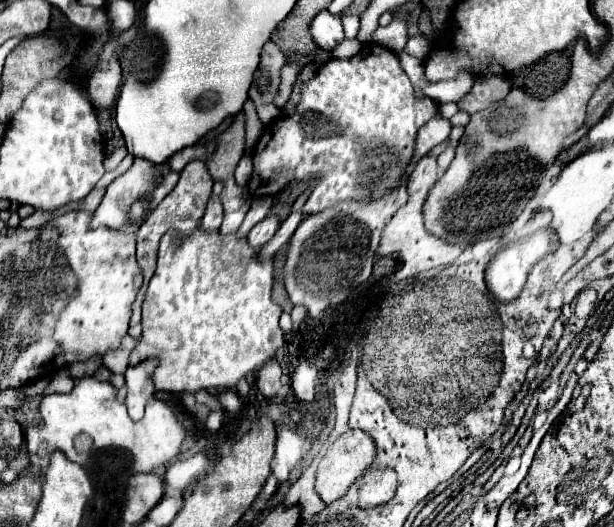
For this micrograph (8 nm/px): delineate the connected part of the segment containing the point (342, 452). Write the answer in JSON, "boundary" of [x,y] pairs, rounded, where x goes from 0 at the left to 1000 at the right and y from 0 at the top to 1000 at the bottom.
{"boundary":[[[586,812],[580,816],[567,816],[564,824],[557,824],[531,858],[531,865],[524,869],[521,884],[518,884],[518,907],[515,907],[515,934],[521,937],[521,945],[537,956],[550,945],[557,945],[567,926],[596,896],[596,888],[606,880],[606,873],[612,869],[612,839],[606,835],[606,827]]]}

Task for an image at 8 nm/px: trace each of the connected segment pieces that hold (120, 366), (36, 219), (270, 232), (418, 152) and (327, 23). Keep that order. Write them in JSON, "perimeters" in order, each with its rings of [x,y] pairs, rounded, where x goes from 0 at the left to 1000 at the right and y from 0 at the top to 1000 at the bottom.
{"perimeters":[[[[202,657],[179,664],[176,672],[169,672],[169,694],[179,698],[186,710],[202,710],[208,698],[208,676],[212,676],[212,664]]],[[[59,398],[52,410],[33,417],[33,433],[46,433],[46,436],[49,436],[49,433],[65,433],[65,429],[75,425],[75,421],[78,421],[78,406]]],[[[436,410],[436,414],[423,417],[423,421],[407,436],[407,444],[404,444],[404,463],[407,463],[410,471],[430,467],[430,463],[446,448],[446,440],[453,436],[453,429],[456,429],[456,421],[453,421],[450,410]]],[[[704,224],[700,231],[694,231],[684,250],[681,250],[681,266],[678,266],[678,285],[674,285],[674,300],[664,315],[664,323],[671,323],[671,311],[684,307],[687,296],[694,296],[707,277],[713,277],[717,269],[723,269],[730,258],[733,258],[733,247],[736,247],[736,235],[733,228],[726,224]]],[[[524,19],[505,49],[505,65],[511,72],[511,80],[524,91],[524,95],[541,95],[544,87],[550,87],[560,76],[560,53],[557,53],[557,38],[554,30],[537,27],[534,19]]]]}

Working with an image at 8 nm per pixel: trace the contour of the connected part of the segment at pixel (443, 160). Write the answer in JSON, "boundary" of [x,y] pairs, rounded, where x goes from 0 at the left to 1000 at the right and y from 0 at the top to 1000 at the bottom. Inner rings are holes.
{"boundary":[[[736,277],[726,281],[726,285],[713,296],[713,334],[720,334],[720,330],[726,326],[726,319],[730,319],[733,307],[736,307],[736,300],[739,300],[739,281],[736,281]]]}

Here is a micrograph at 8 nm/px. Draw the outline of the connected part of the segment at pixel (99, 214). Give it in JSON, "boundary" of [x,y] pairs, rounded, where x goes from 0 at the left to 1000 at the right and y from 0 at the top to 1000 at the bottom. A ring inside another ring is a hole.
{"boundary":[[[218,300],[218,311],[173,357],[163,391],[150,406],[147,429],[150,433],[176,429],[186,436],[192,433],[202,440],[221,440],[231,429],[231,421],[241,414],[241,406],[257,391],[257,383],[264,383],[264,376],[287,353],[287,345],[290,345],[290,326],[283,326],[274,311],[257,315],[235,300]]]}

